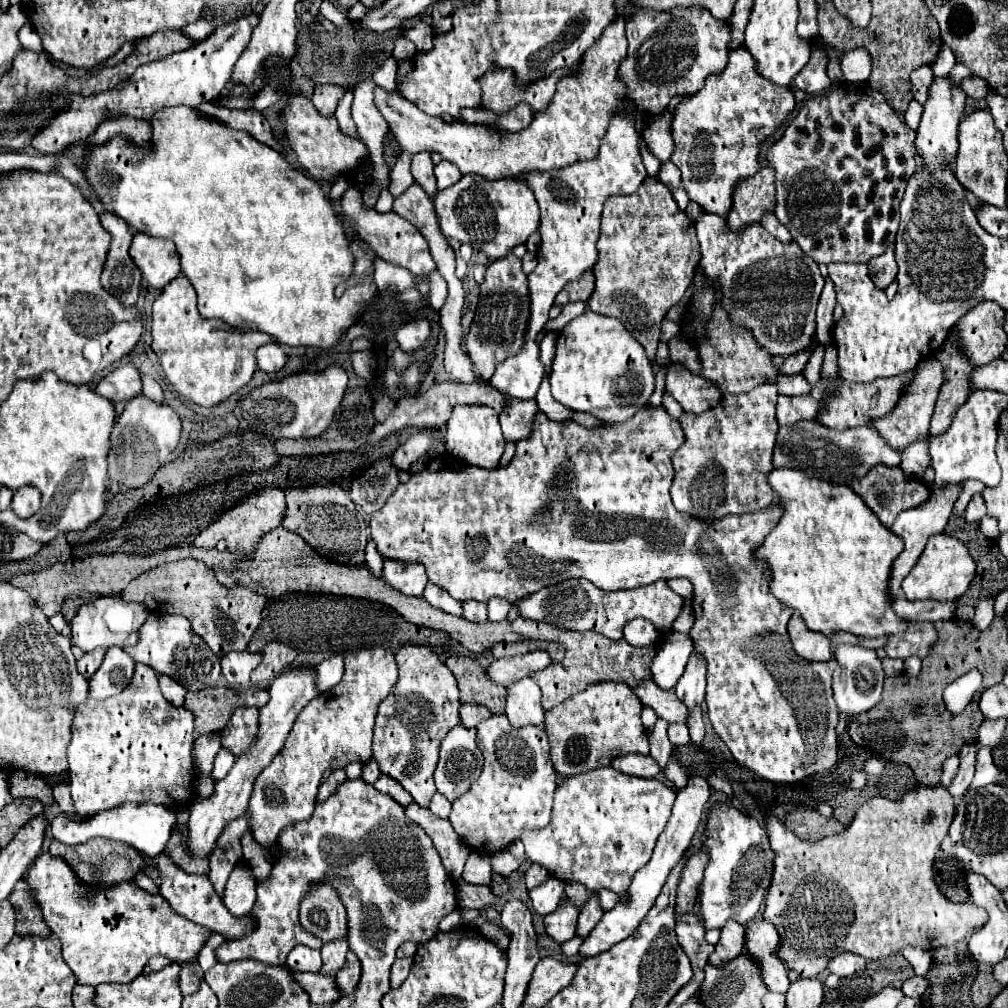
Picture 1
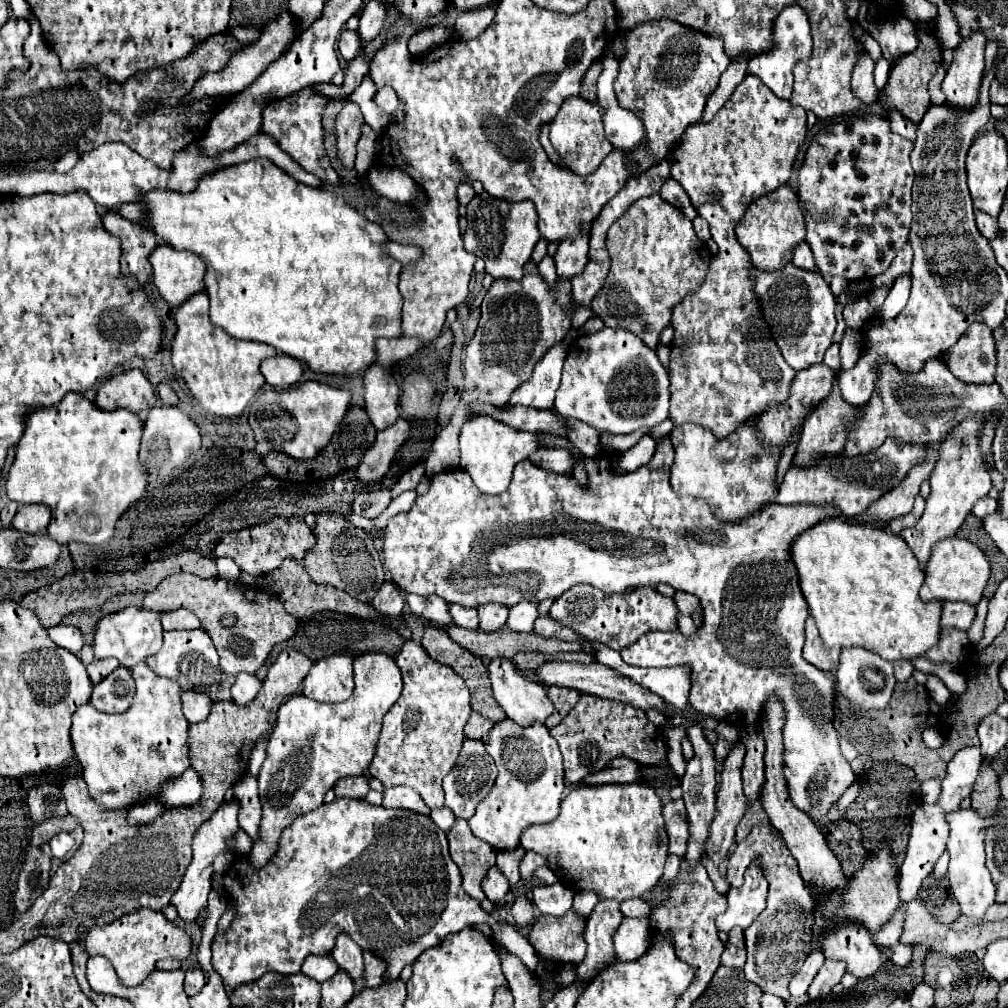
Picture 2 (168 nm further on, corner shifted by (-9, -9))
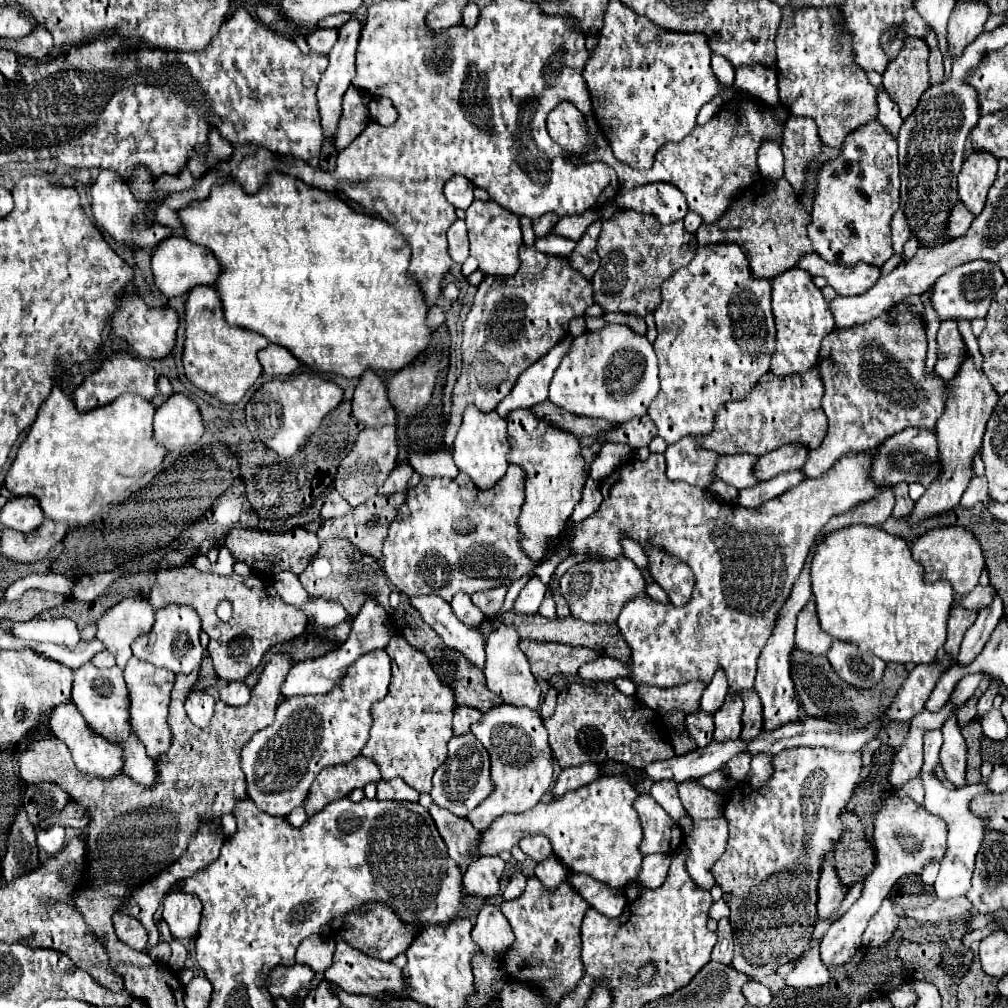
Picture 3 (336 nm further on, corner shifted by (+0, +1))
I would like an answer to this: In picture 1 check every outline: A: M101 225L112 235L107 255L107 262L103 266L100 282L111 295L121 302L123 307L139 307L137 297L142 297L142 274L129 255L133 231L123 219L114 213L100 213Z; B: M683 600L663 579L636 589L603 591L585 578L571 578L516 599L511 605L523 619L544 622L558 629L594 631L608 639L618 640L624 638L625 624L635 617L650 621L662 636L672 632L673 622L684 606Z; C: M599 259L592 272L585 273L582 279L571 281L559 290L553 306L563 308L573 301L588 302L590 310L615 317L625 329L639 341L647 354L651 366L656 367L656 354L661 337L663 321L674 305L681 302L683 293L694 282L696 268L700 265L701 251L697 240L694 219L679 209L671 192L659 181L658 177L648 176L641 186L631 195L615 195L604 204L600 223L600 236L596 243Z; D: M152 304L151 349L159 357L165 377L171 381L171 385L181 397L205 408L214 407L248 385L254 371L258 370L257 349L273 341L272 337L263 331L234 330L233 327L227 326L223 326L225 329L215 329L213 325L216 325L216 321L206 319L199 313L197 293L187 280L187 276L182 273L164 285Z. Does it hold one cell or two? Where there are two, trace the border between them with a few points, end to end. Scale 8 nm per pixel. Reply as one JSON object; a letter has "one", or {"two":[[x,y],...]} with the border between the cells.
{"A":"one","B":"one","C":{"two":[[592,271],[595,279],[594,288],[588,298],[588,302]]},"D":"one"}

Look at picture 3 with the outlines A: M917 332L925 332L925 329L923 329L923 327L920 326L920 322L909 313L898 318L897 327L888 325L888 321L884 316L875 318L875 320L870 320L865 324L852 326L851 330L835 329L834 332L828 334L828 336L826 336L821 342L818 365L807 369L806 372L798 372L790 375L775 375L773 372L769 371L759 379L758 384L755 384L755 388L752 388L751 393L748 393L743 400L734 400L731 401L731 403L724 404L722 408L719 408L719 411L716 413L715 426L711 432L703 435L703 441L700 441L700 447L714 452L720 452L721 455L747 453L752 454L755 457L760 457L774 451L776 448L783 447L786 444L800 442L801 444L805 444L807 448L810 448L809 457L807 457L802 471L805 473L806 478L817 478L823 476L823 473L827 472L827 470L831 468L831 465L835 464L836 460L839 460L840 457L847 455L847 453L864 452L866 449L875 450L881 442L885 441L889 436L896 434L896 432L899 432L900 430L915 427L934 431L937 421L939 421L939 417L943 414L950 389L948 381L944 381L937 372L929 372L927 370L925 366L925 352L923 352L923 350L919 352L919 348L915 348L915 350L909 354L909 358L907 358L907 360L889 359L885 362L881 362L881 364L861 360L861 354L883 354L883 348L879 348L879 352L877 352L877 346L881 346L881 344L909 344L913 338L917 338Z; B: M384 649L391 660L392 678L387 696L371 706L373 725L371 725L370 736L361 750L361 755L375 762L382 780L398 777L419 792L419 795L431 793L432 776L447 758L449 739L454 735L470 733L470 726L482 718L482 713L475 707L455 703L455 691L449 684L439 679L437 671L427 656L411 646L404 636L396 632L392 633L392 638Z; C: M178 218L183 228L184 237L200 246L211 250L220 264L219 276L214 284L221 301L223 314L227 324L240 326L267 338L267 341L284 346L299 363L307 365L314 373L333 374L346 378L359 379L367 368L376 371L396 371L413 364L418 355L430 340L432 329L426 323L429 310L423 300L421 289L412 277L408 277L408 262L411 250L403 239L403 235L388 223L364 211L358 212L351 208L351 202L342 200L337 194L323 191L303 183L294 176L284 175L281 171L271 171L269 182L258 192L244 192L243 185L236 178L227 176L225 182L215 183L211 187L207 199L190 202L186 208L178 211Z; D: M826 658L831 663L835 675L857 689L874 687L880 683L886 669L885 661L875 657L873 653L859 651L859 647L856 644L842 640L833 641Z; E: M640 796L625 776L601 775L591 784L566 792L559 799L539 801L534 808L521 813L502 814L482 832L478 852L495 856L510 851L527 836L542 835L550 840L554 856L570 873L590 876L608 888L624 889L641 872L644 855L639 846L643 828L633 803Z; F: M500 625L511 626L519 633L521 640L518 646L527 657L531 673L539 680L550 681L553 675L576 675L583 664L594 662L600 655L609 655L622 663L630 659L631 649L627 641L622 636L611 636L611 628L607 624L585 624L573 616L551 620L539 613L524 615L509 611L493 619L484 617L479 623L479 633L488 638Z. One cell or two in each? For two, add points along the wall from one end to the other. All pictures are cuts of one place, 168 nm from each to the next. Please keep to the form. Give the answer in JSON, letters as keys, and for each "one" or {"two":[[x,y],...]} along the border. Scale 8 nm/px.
{"A":{"two":[[818,364],[824,387],[820,405],[826,417],[827,427],[820,443],[810,449]]},"B":{"two":[[457,704],[451,720],[452,732],[454,734]]},"C":"one","D":"one","E":"one","F":{"two":[[521,639],[555,641],[569,645],[589,647],[600,654]]}}

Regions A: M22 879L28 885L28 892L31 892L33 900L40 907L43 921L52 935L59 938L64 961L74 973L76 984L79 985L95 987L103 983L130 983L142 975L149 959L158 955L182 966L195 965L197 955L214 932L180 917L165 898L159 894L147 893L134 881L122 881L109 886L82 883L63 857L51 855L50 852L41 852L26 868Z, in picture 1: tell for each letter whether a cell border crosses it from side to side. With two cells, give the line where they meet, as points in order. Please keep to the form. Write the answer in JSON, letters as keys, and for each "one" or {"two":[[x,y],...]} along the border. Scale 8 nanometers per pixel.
{"A":"one"}

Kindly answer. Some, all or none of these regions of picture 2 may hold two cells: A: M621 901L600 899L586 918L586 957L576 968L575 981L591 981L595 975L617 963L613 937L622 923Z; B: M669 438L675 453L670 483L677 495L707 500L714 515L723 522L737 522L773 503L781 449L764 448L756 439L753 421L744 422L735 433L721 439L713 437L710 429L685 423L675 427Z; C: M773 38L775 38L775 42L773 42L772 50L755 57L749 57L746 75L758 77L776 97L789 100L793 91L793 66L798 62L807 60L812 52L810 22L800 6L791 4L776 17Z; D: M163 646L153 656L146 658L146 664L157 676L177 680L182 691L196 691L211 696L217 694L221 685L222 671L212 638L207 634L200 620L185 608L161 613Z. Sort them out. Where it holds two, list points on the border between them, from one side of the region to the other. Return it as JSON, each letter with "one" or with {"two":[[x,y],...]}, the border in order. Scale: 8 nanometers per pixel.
{"A":"one","B":"one","C":"one","D":{"two":[[205,631],[201,628],[189,628],[171,629],[163,632]]}}

